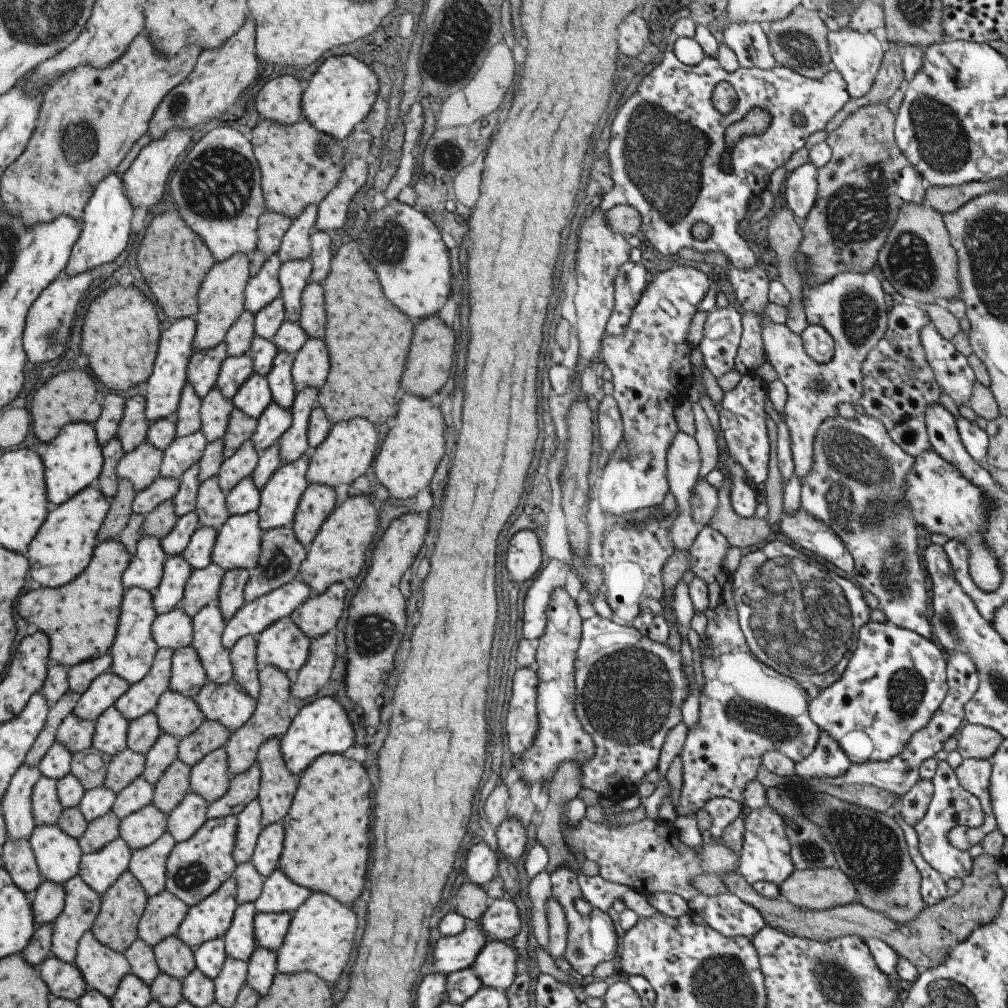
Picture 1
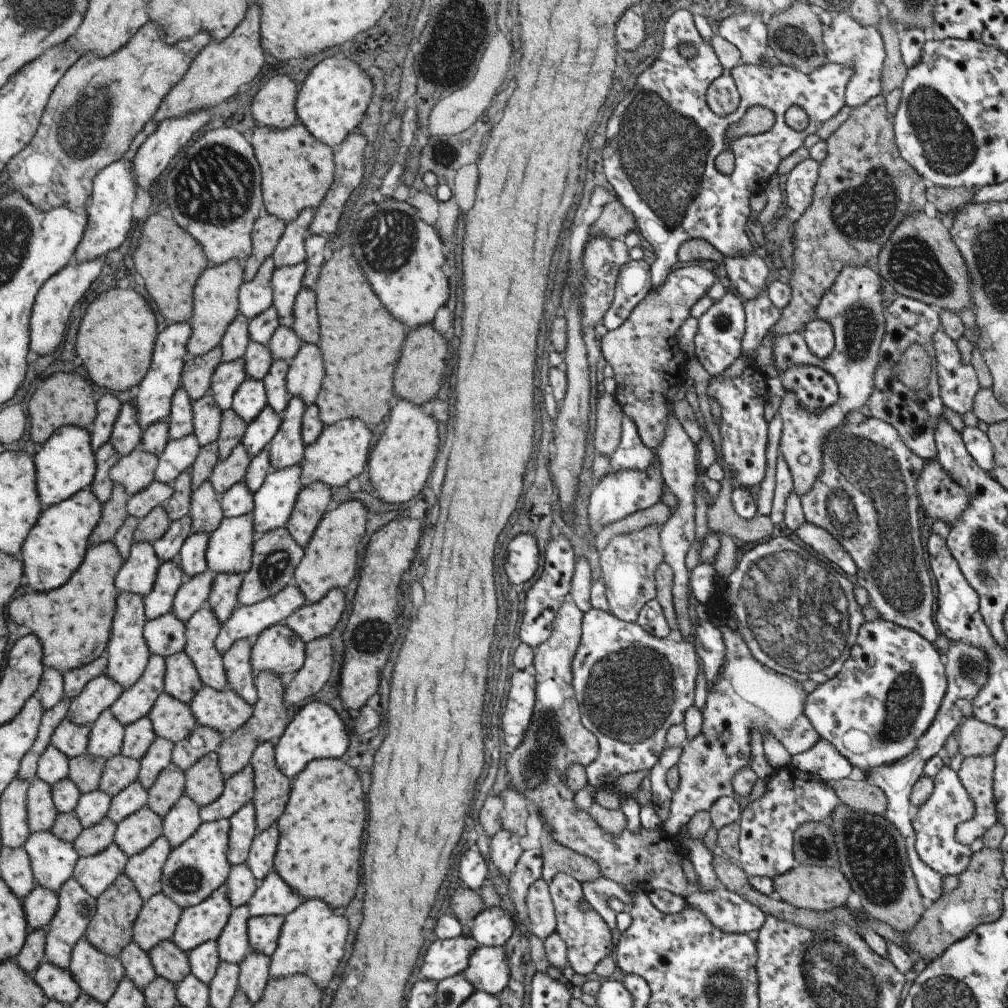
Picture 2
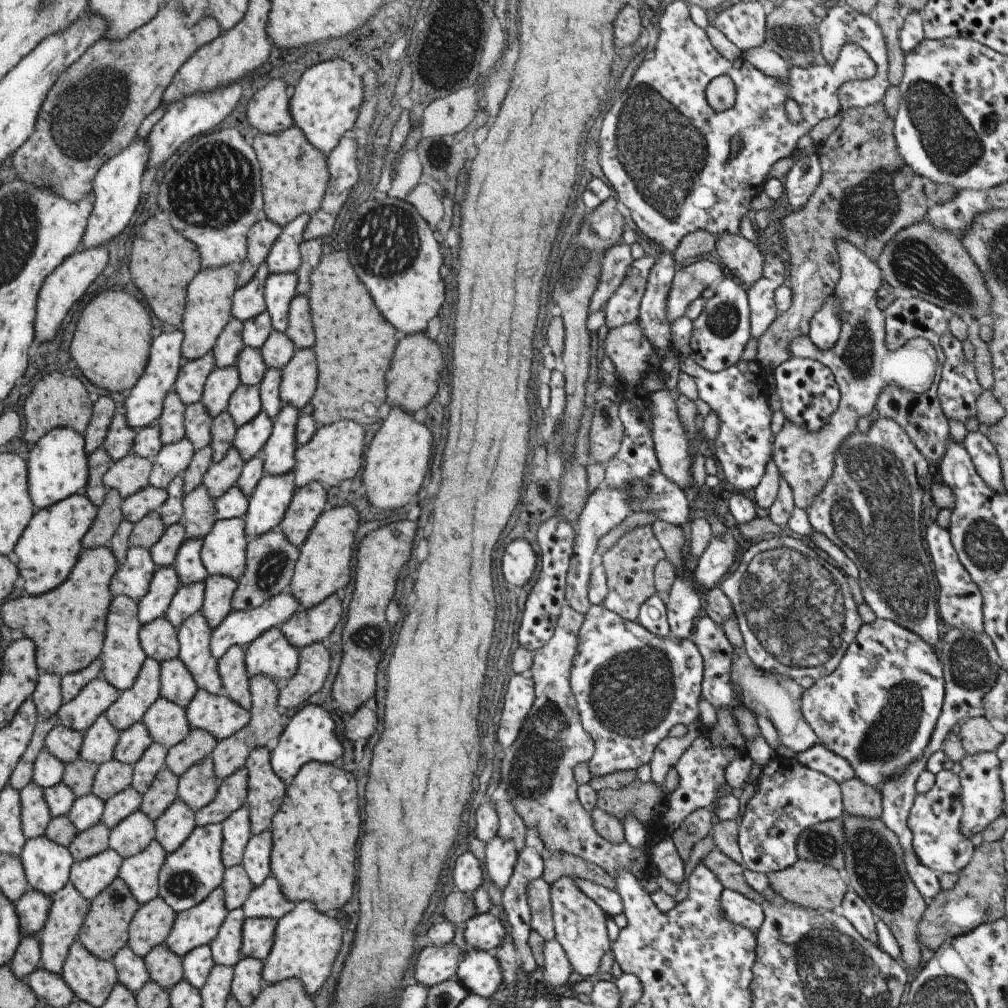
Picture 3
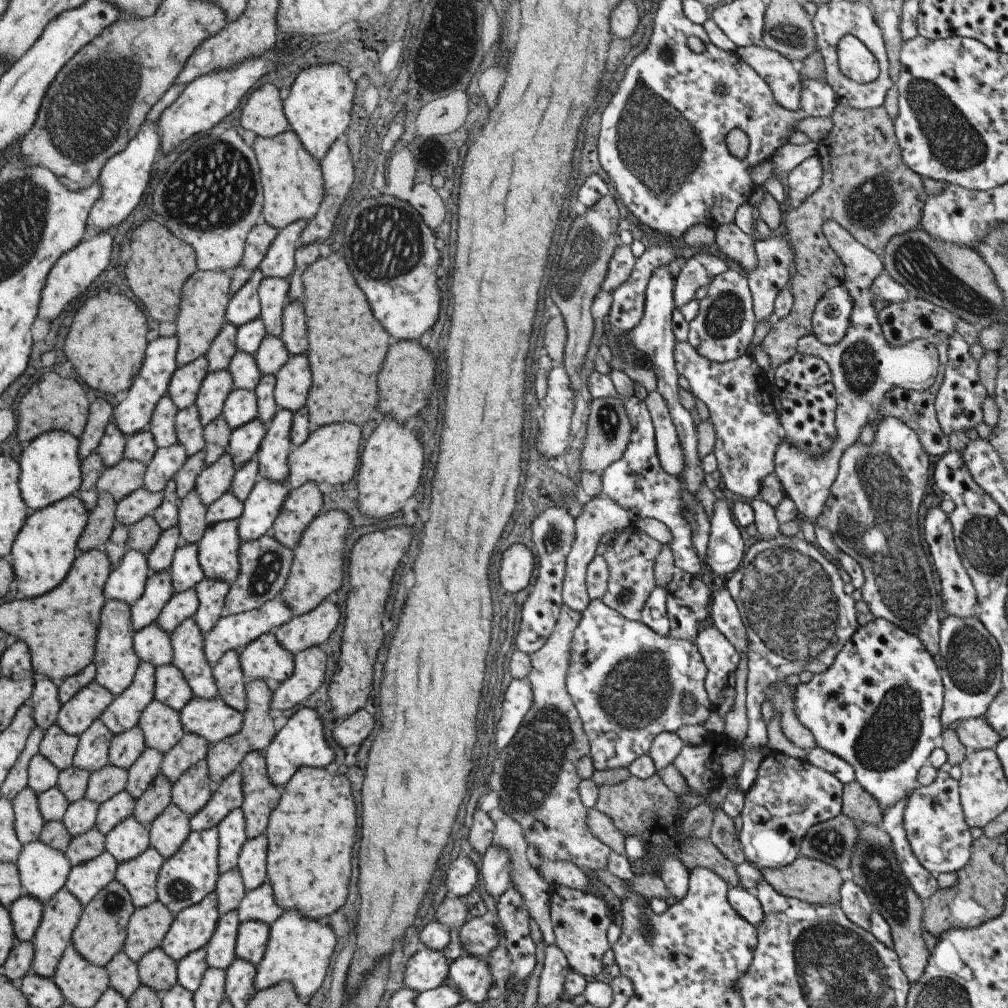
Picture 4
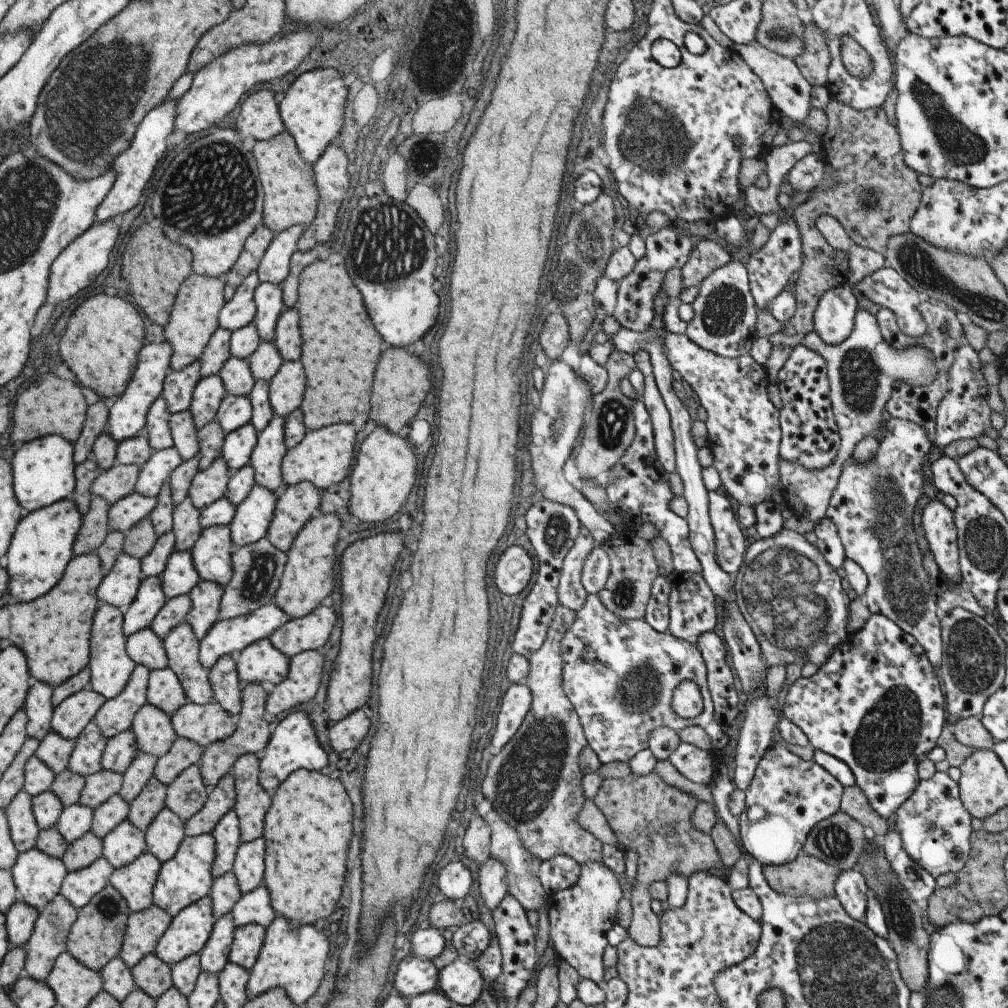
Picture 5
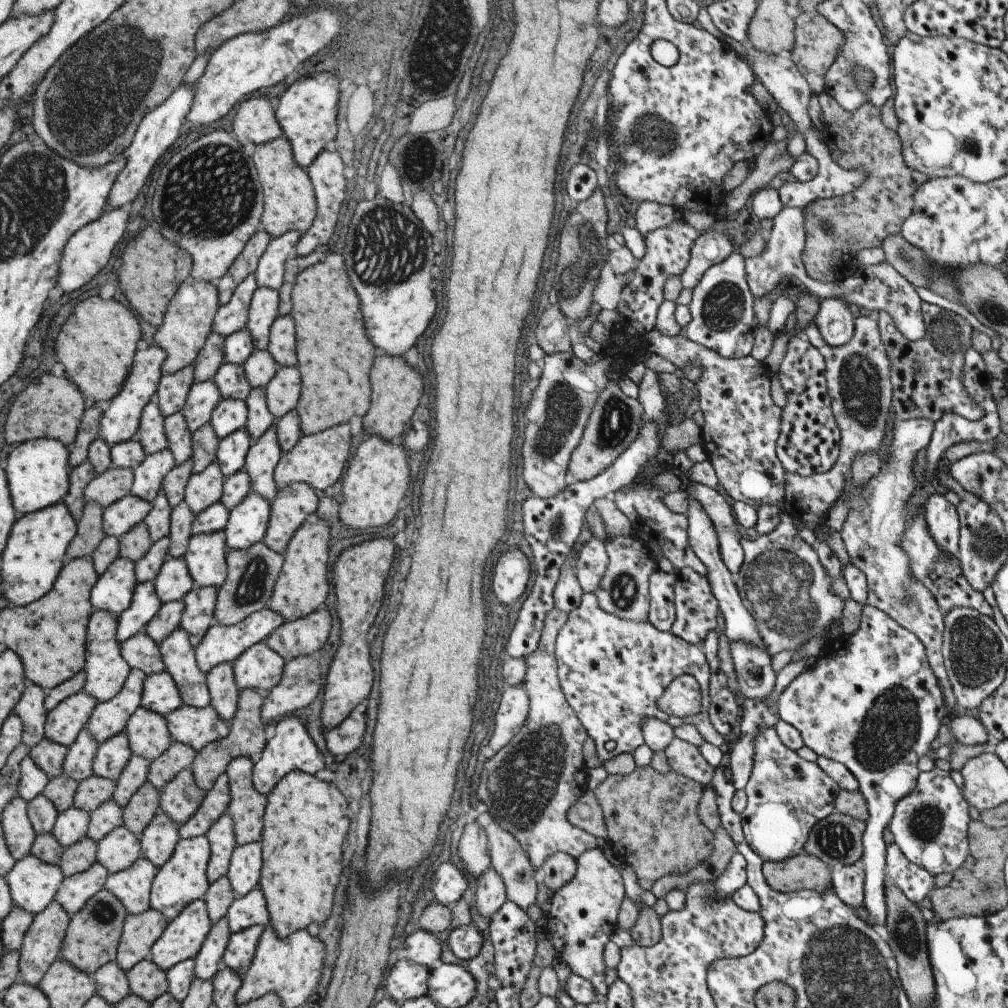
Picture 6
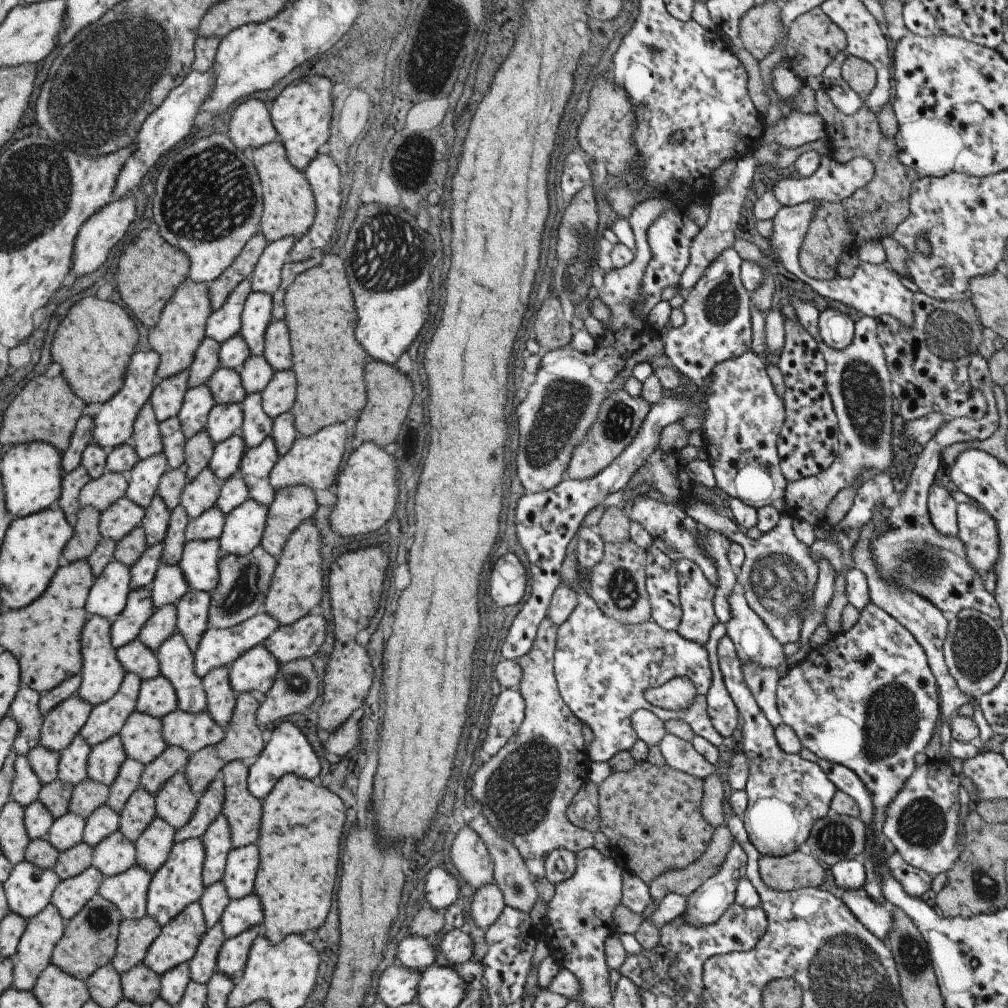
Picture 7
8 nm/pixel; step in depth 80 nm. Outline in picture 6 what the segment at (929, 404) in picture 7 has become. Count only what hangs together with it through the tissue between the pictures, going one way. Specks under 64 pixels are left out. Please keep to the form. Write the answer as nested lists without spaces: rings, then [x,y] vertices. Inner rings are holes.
[[[927,302],[919,304],[924,334],[919,340],[906,340],[894,326],[889,314],[875,316],[878,332],[889,362],[893,416],[908,420],[925,418],[935,423],[943,412],[953,412],[967,421],[983,416],[979,404],[963,390],[963,356],[972,347],[974,330],[958,314]]]

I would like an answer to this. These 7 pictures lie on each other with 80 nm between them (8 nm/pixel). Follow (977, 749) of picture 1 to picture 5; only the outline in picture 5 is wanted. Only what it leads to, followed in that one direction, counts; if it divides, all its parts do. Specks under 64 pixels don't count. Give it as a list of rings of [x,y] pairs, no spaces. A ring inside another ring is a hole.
[[[979,717],[959,718],[951,727],[953,737],[965,747],[991,750],[995,741],[981,725]]]

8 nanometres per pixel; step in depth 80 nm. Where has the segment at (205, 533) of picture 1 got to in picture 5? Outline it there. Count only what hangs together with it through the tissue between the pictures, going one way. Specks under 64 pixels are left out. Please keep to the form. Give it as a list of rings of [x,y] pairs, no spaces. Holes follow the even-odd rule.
[[[173,550],[166,560],[164,571],[159,576],[166,599],[188,594],[199,581],[189,551]]]

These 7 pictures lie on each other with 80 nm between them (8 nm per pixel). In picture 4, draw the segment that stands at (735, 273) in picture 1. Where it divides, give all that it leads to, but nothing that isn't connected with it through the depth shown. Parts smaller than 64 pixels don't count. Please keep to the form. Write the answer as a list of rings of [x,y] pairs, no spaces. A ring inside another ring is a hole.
[[[734,223],[722,225],[714,230],[716,248],[723,257],[750,273],[757,266],[753,240],[750,235],[744,234]]]

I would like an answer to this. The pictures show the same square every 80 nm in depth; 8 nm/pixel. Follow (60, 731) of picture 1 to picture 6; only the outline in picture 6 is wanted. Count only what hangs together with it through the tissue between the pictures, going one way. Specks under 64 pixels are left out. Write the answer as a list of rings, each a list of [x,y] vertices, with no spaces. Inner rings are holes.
[[[43,738],[29,750],[28,758],[37,768],[43,770],[43,774],[50,781],[52,778],[61,775],[61,764],[66,753],[67,747],[59,746],[55,742]]]

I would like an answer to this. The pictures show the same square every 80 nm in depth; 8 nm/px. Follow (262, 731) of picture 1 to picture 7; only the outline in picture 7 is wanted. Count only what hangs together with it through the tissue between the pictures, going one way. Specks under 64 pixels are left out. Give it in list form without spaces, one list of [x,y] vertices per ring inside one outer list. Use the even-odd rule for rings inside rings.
[[[247,692],[237,694],[231,719],[224,730],[221,741],[218,744],[207,746],[198,752],[191,753],[187,758],[187,763],[182,773],[187,782],[187,786],[189,786],[193,794],[200,796],[229,762],[247,760],[247,758],[253,758],[253,756],[259,755],[259,752],[263,749],[261,739],[263,730],[255,724],[255,714],[258,706],[257,700],[251,694]]]

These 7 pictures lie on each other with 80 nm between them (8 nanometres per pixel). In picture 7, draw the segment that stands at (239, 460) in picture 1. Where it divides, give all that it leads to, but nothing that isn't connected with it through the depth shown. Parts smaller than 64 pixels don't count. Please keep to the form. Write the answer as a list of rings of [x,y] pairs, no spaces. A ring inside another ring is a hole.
[[[205,467],[194,479],[186,481],[178,505],[189,521],[215,505],[219,488],[220,482],[209,467]]]

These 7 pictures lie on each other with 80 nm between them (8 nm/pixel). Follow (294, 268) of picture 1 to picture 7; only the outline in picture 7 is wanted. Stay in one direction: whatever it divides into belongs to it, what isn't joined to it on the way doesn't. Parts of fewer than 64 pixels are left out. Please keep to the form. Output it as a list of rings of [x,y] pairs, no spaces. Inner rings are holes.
[[[251,291],[244,302],[238,334],[245,341],[251,355],[261,355],[264,349],[264,332],[273,320],[270,294]]]

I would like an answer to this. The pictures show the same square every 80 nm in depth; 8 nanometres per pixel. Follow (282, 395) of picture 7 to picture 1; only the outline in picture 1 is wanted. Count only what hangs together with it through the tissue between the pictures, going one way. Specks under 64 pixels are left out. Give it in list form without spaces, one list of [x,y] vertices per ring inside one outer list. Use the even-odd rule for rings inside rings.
[[[307,337],[293,357],[290,373],[295,390],[321,388],[329,370],[325,342],[321,338]]]

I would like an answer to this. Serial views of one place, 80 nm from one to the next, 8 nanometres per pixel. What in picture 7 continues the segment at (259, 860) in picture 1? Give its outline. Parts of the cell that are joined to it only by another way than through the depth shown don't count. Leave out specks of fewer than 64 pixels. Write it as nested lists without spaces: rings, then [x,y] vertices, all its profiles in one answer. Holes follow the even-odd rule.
[[[255,844],[232,848],[228,852],[220,882],[230,900],[241,899],[252,893],[255,870],[257,870],[257,846]]]

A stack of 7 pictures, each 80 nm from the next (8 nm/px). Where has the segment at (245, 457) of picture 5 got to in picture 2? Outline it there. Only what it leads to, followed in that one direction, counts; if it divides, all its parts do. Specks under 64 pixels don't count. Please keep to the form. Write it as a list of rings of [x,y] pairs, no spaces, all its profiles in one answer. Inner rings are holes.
[[[265,405],[265,408],[248,423],[240,442],[251,458],[261,449],[267,448],[267,444],[276,433],[280,422],[281,416],[269,405]]]

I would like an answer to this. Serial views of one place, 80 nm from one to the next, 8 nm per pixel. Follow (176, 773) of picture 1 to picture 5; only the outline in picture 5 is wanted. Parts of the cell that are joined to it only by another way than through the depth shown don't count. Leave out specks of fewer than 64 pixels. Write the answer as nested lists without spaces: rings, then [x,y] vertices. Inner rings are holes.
[[[152,776],[129,803],[126,819],[135,828],[144,831],[155,815],[165,808],[165,799],[166,786]]]

